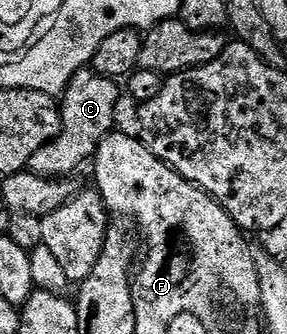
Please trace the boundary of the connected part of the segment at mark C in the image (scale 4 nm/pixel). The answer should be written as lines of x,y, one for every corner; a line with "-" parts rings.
88,66
73,74
59,101
60,133
27,160
27,171
49,178
68,178
76,174
72,172
78,171
87,160
89,163
104,137
117,127
116,103
120,100
120,92
116,84
113,77
93,72

